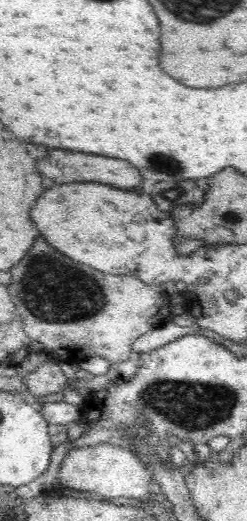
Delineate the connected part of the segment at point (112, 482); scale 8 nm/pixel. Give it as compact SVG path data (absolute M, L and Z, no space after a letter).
M110 443L70 450L57 474L58 485L61 488L92 492L100 500L111 500L123 496L142 500L151 495L148 487L151 485L152 478L151 472L137 455Z

